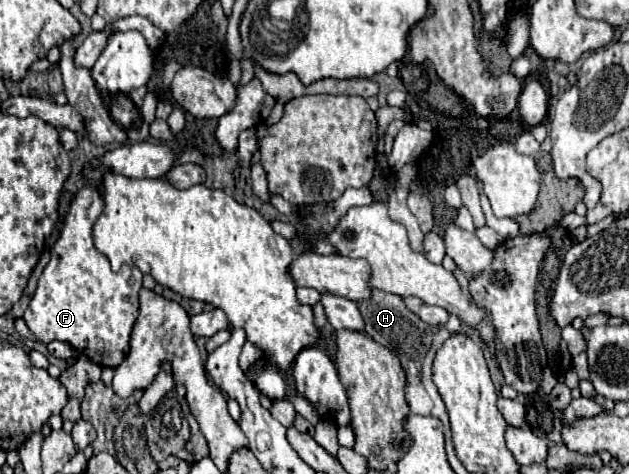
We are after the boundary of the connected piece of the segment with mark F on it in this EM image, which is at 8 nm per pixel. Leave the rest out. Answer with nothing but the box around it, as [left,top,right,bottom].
[23,185,143,367]

